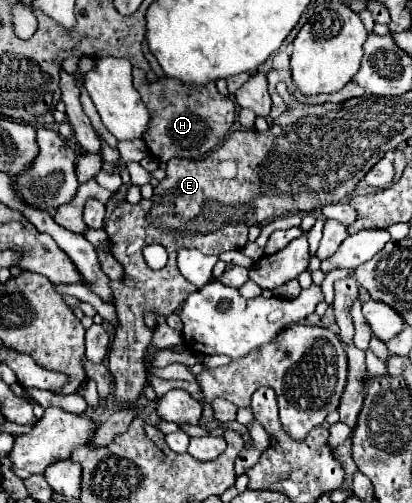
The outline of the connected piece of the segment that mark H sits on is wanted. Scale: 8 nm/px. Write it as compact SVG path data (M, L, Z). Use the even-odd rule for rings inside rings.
M134 69L132 77L134 77L136 91L142 95L142 101L146 103L152 115L144 141L150 153L160 161L166 163L172 157L202 159L230 131L234 123L236 103L230 97L218 93L214 83L192 85L192 83L180 83L178 79L170 79L170 77L148 81L148 75L140 69Z

